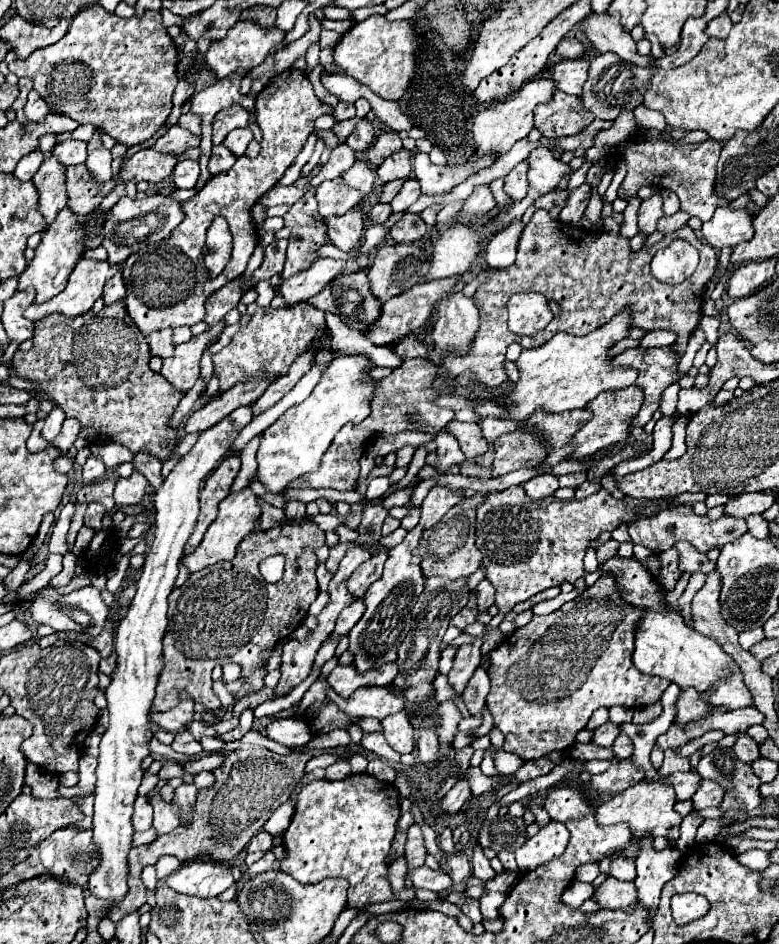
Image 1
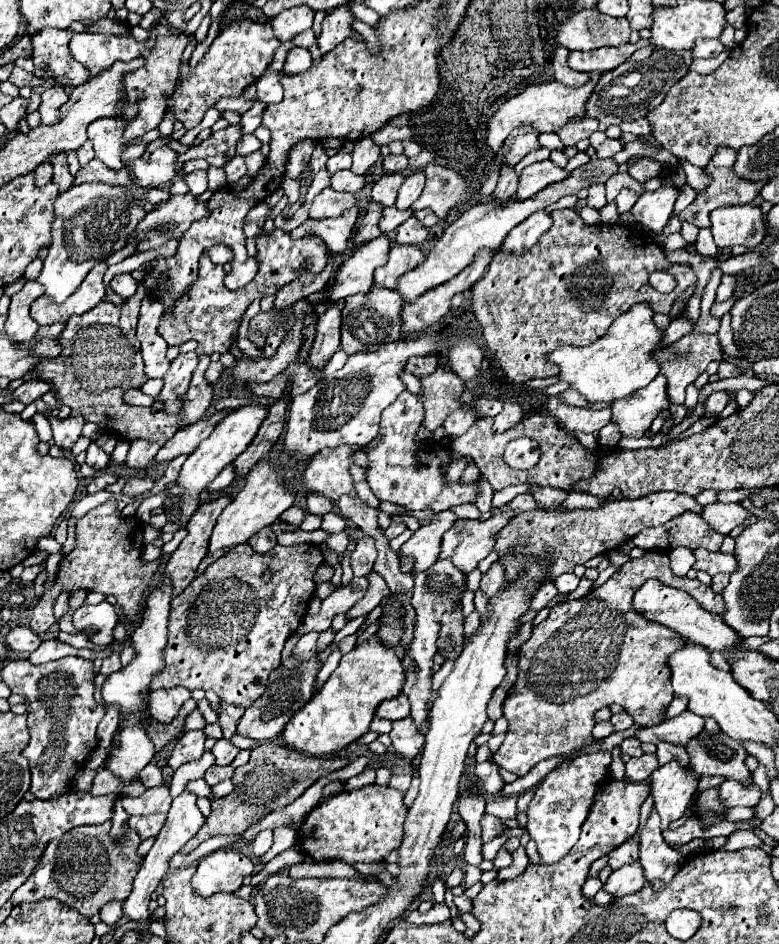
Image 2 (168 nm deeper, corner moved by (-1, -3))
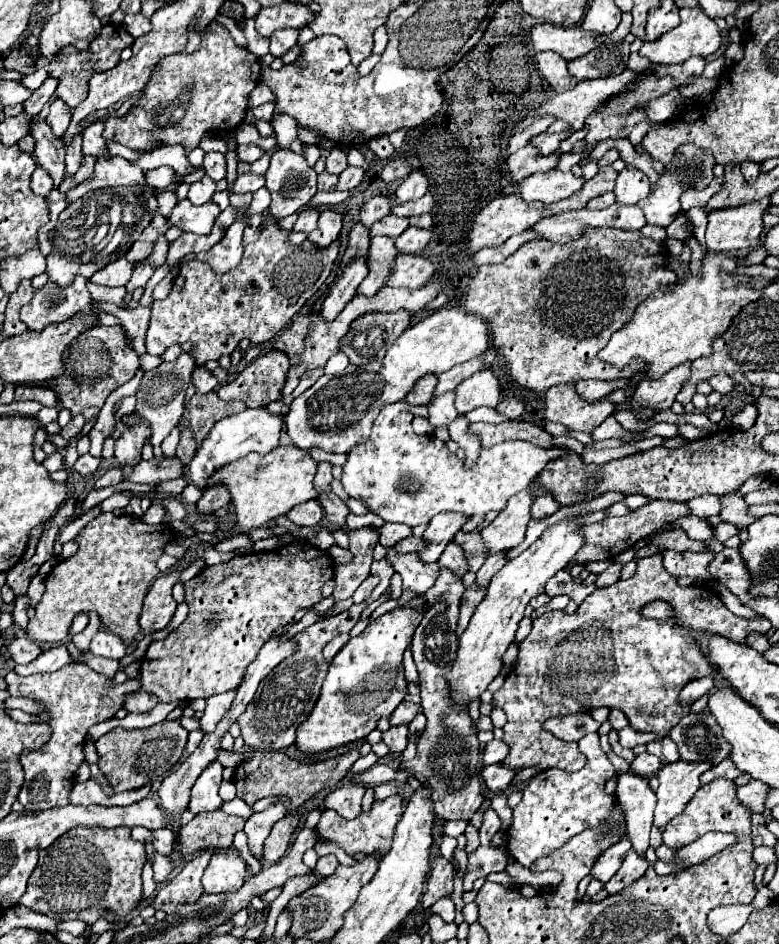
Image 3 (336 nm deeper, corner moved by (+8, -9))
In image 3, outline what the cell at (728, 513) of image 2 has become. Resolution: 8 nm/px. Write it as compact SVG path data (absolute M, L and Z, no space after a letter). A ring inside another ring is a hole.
M689 515L689 517L683 517L683 519L677 519L675 523L667 523L663 527L663 531L673 531L675 527L683 529L687 533L687 537L691 539L697 539L697 541L707 541L713 537L713 527L701 519L701 517L695 517L695 515Z

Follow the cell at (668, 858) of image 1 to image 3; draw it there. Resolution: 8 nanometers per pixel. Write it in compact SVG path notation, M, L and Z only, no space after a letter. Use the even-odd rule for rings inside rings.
M629 771L619 775L617 803L625 817L627 837L631 839L633 849L639 855L643 855L649 849L649 831L653 827L655 793L651 791L645 777L639 777Z

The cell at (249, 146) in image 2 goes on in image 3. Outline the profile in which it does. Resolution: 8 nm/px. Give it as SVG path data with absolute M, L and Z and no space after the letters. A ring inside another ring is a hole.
M255 143L239 145L239 149L237 149L237 157L239 157L239 161L245 161L245 163L253 163L253 161L261 159L263 153L265 153L265 151L263 151L259 145L255 145Z

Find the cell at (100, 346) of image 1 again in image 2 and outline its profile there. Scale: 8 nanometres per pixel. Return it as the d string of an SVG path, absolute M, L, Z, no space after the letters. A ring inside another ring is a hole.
M139 285L136 293L122 305L102 301L88 313L70 317L58 337L62 353L52 359L40 359L34 365L34 371L38 379L52 385L52 391L58 401L62 405L68 405L74 415L82 413L84 421L92 421L104 431L110 429L108 433L118 433L118 437L126 439L128 443L144 439L150 443L164 445L178 429L184 429L188 423L200 421L206 409L210 407L212 387L204 379L204 371L210 365L210 357L206 354L199 356L204 365L198 365L198 373L194 375L190 389L184 397L180 397L182 407L178 413L168 413L164 407L160 411L154 411L152 407L134 407L124 403L124 393L128 389L140 389L148 381L144 373L140 341L136 339L140 303L145 293L144 286Z

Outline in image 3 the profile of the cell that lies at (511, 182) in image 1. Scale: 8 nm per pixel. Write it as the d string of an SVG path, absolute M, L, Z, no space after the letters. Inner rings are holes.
M555 169L555 171L547 171L547 173L529 175L527 179L523 179L519 183L519 189L527 203L541 201L541 203L549 205L559 199L571 197L573 193L581 191L583 185L585 185L583 177L575 177L571 171L563 173L563 171Z

